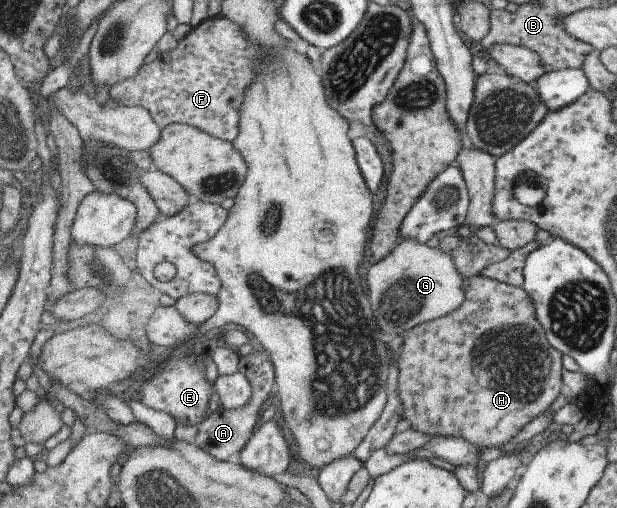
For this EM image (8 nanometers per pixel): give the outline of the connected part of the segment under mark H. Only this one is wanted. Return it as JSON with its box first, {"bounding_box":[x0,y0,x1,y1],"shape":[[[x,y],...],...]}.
{"bounding_box":[399,273,565,448],"shape":[[[483,273],[474,278],[467,278],[466,289],[467,300],[460,306],[460,309],[440,319],[417,325],[404,335],[405,342],[399,351],[401,353],[401,358],[399,359],[399,384],[401,397],[405,405],[405,417],[410,421],[412,428],[432,437],[456,436],[466,438],[481,448],[501,448],[512,437],[516,437],[520,429],[530,423],[534,417],[538,417],[538,415],[542,415],[544,411],[548,410],[550,405],[556,401],[558,395],[565,391],[561,378],[563,355],[557,349],[554,349],[551,342],[547,340],[546,330],[538,320],[538,315],[535,313],[534,300],[527,290],[521,286],[511,286],[505,282],[499,282],[494,277],[484,276]]]}

